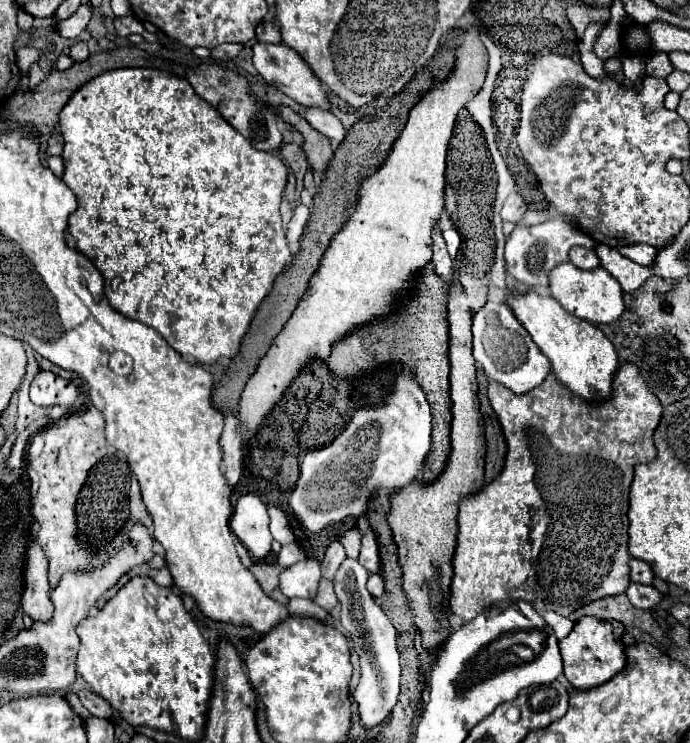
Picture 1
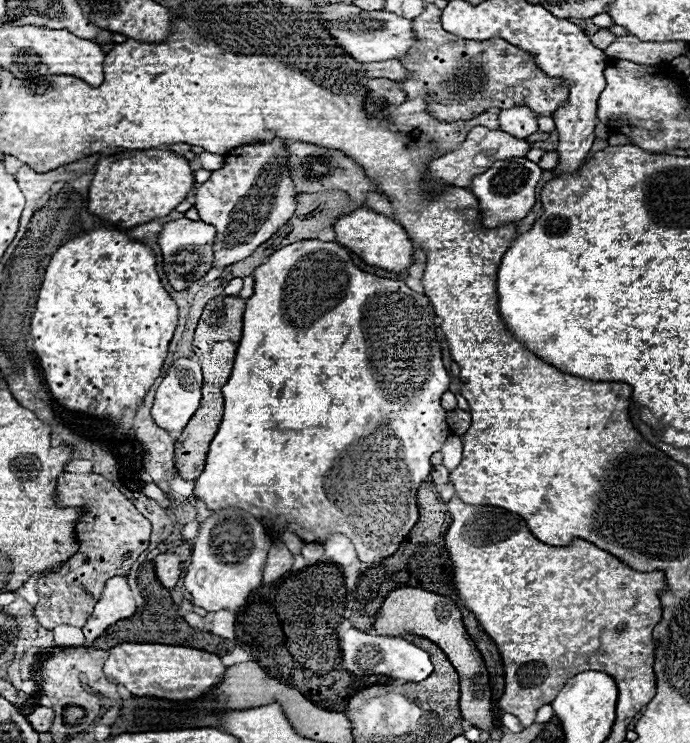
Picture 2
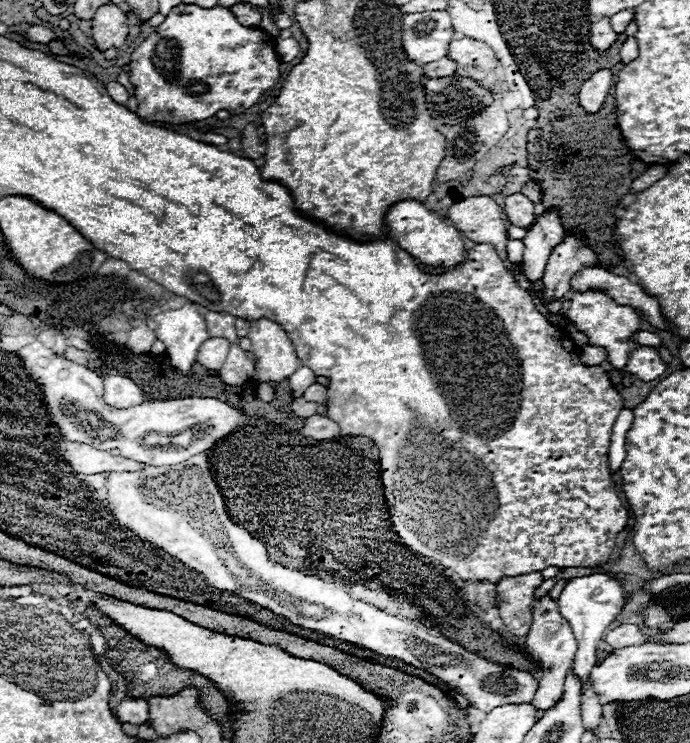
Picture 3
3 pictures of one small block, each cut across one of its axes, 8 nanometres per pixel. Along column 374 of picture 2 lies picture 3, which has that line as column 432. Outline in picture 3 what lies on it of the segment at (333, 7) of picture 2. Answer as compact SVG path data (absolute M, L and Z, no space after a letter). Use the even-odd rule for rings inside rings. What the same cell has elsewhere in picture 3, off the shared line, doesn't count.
M444 10L416 12L402 18L402 48L412 62L428 64L444 58L450 36L452 22Z

